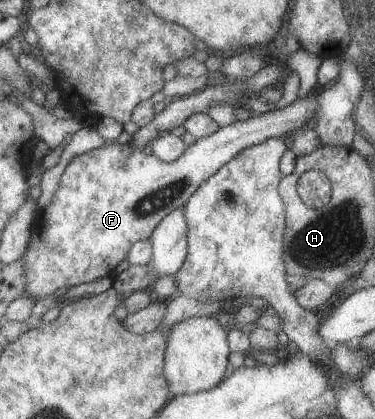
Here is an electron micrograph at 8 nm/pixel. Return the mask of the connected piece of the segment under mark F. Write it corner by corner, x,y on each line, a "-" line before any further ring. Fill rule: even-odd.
311,93
306,98
299,100
297,102
293,102
287,107
283,109
274,110
270,109
267,113
262,115
251,115
249,120
246,121
236,121
234,124
231,124
227,127
221,127
216,134
212,134
212,136
207,136
206,138
197,139
194,145
188,146
188,150
184,152
184,156
180,158
180,160
176,160
176,162
167,163
163,160
160,160
160,157
156,156
156,154
146,154
143,148
138,148
136,144
132,142
119,144
114,141
109,141
106,145
97,148
96,150
91,150
90,152
84,153
83,155
77,156
72,159
72,162
66,167
66,170
63,172
62,180
60,181
60,186
55,190
55,195
51,198
49,204
40,211
37,215
37,219
34,225
34,230
32,231
32,242
30,242
30,246
28,246
28,250
26,250
26,256
22,258
22,262
26,264
26,274
28,274
28,292
34,296
34,298
43,298
44,296
50,296
50,294
54,294
56,290
60,290
60,288
74,288
75,286
80,286
81,284
88,284
94,282
95,280
103,279
104,276
113,276
114,270
122,264
122,260
126,260
128,258
128,252
132,250
134,244
139,241
151,240
152,235
155,234
156,228
160,226
160,223
163,222
164,219
167,218
168,215
171,215
172,212
178,210
180,207
184,207
185,204
200,190
200,186
204,184
204,182
208,182
212,178
212,176
216,176
218,171
223,166
226,166
230,160
234,160
236,156
238,156
241,152
244,152
247,148
252,148
252,146
260,144
269,138
274,137
285,137
289,134
293,134
297,130
305,129
311,126
313,119
316,118
314,114
318,112
318,95
315,93

